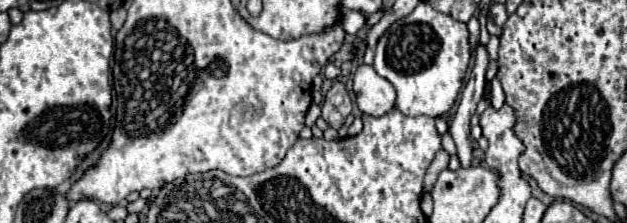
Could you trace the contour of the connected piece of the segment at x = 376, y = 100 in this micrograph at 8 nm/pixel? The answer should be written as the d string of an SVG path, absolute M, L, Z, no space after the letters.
M361 64L353 76L355 102L361 112L383 116L395 106L395 88L381 78L371 64Z

